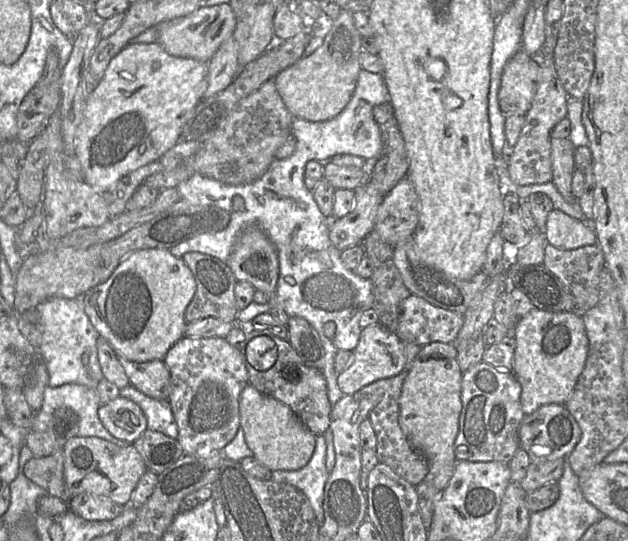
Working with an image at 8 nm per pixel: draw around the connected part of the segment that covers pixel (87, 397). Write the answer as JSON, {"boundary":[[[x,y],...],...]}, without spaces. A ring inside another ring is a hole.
{"boundary":[[[65,384],[55,388],[47,386],[44,390],[42,407],[35,414],[30,431],[46,431],[53,413],[59,408],[69,408],[78,416],[77,437],[98,437],[119,447],[131,445],[113,437],[104,428],[98,415],[100,406],[101,402],[96,389],[78,384]]]}

